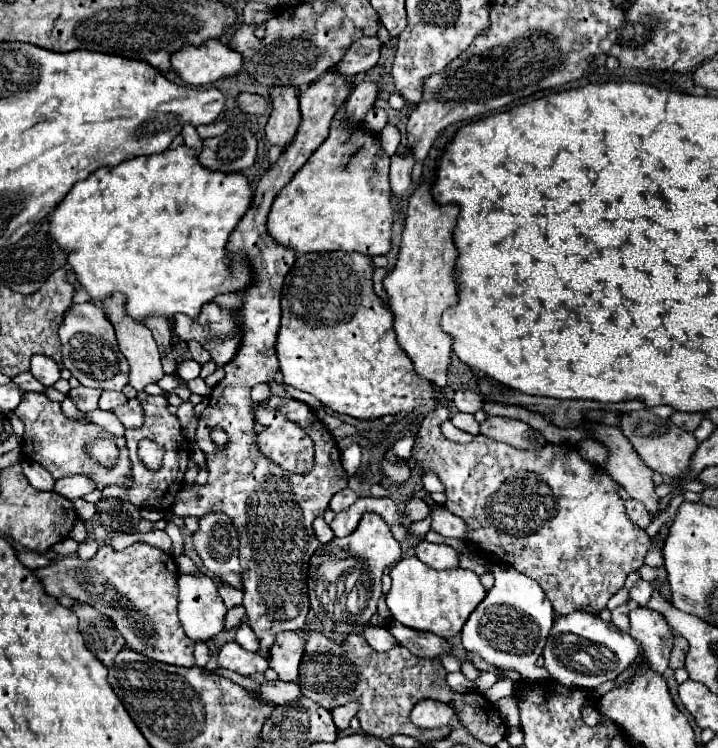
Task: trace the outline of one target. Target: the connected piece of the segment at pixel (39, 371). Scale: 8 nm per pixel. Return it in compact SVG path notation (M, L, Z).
M32 356L32 362L30 362L30 372L32 376L42 382L44 386L52 386L58 378L60 378L60 368L54 360L50 358L44 358L44 356Z

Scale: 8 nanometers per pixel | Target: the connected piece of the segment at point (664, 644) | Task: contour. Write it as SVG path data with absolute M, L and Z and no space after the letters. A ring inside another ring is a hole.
M636 608L630 612L628 634L642 644L644 654L648 654L650 666L656 674L668 668L668 656L672 648L672 630L664 616L650 612L646 608Z

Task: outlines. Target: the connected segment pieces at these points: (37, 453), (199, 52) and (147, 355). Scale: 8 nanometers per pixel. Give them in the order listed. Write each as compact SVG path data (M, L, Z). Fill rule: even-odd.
M24 392L22 394L22 402L18 404L18 408L14 410L14 414L24 422L26 432L22 438L22 452L26 458L30 458L32 462L38 462L42 468L46 468L54 478L64 478L64 476L72 476L72 474L86 474L90 476L94 482L102 482L104 486L110 484L128 484L128 480L132 478L132 470L130 470L130 460L128 460L128 448L122 436L112 436L110 432L94 426L94 424L80 424L74 420L68 420L62 414L62 408L58 402L52 402L46 394L38 394L38 392ZM94 438L110 438L116 442L118 450L120 450L120 458L118 464L114 468L102 468L100 464L96 464L88 454L86 454L86 444Z
M208 40L204 46L194 48L194 46L186 46L184 50L172 54L172 66L176 68L178 76L190 84L190 86L206 86L206 84L214 84L220 78L228 78L228 76L236 76L242 70L242 56L236 54L236 50L228 48L226 44L218 42L218 40Z
M112 294L110 298L106 298L102 302L102 312L112 322L114 330L116 330L120 352L126 356L126 360L130 364L130 386L140 392L140 390L144 390L144 386L158 382L164 376L164 370L162 370L160 352L158 352L158 346L156 346L156 342L152 338L152 332L142 322L138 322L134 318L128 318L128 312L126 312L124 304L126 302L124 302L122 294Z

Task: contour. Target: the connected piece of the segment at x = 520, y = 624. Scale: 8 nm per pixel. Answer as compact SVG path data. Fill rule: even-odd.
M494 566L492 574L496 584L466 620L460 632L462 646L478 652L492 666L514 668L526 682L544 682L548 672L538 670L536 660L542 654L548 632L554 624L554 608L540 586L532 578L516 572L512 566Z

